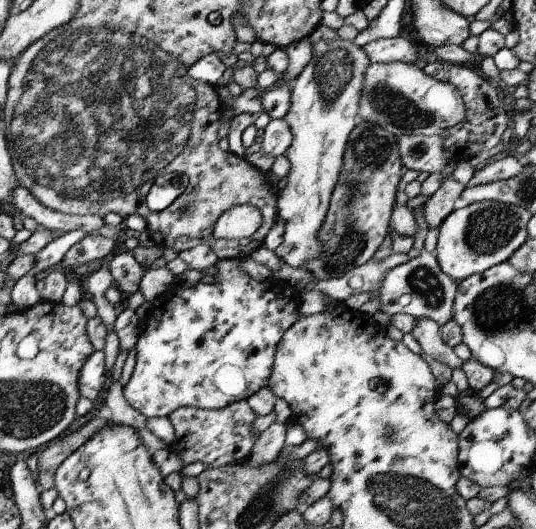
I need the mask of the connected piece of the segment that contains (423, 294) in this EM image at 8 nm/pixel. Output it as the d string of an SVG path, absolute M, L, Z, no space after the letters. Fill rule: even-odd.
M423 249L419 256L398 265L385 275L379 304L381 304L381 311L385 314L406 313L413 318L433 320L441 326L453 319L457 286L454 280L441 271L435 252L431 253Z

